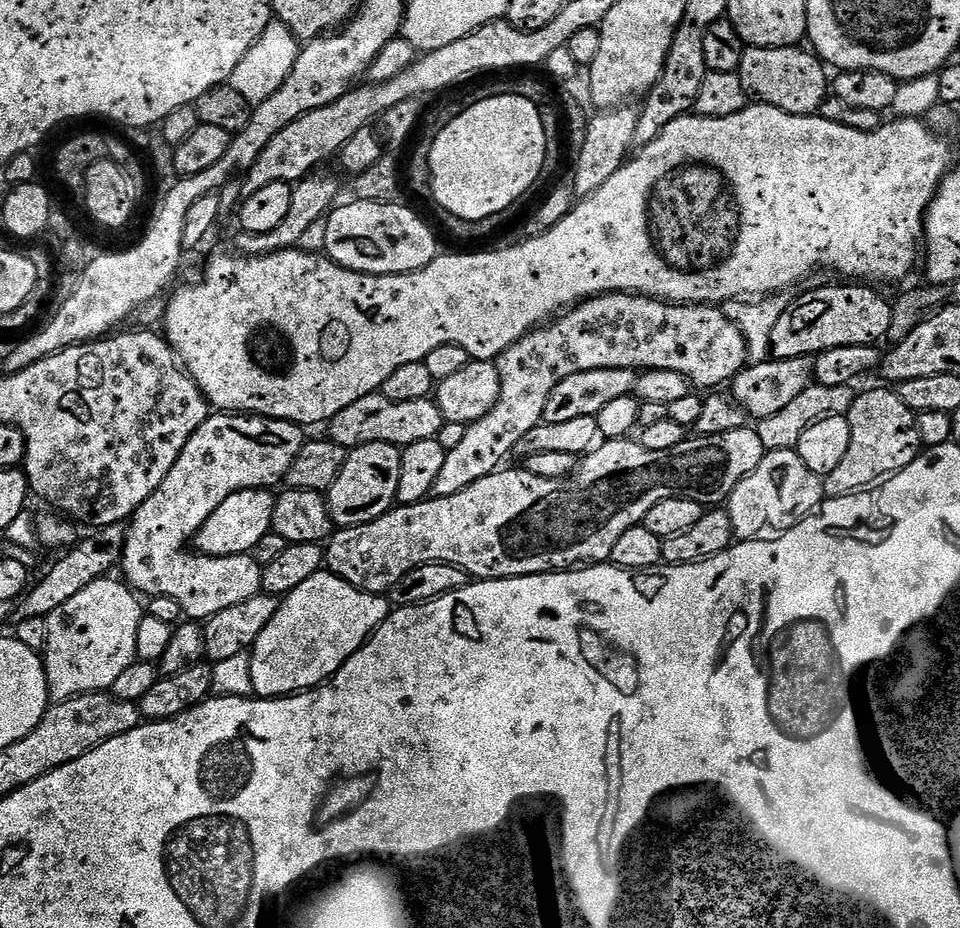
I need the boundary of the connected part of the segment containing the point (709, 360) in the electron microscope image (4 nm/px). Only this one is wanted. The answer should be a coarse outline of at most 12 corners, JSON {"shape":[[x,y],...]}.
{"shape":[[608,292],[496,357],[500,397],[444,453],[439,495],[497,471],[570,374],[697,389],[749,361],[723,307]]}

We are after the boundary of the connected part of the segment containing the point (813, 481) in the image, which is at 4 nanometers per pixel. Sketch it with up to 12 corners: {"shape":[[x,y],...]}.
{"shape":[[796,450],[768,452],[728,495],[737,541],[783,534],[824,503]]}

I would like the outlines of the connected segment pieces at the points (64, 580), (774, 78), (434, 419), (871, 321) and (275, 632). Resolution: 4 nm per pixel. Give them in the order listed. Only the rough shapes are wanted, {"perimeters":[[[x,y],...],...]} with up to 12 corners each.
{"perimeters":[[[125,525],[97,528],[18,604],[20,620],[45,619],[124,554]],[[745,47],[749,97],[792,118],[830,96],[825,65],[803,47]],[[373,394],[328,421],[334,443],[407,446],[435,440],[435,399]],[[871,287],[820,288],[789,303],[771,359],[875,345],[892,304]],[[315,572],[250,649],[255,695],[320,687],[389,615]]]}

